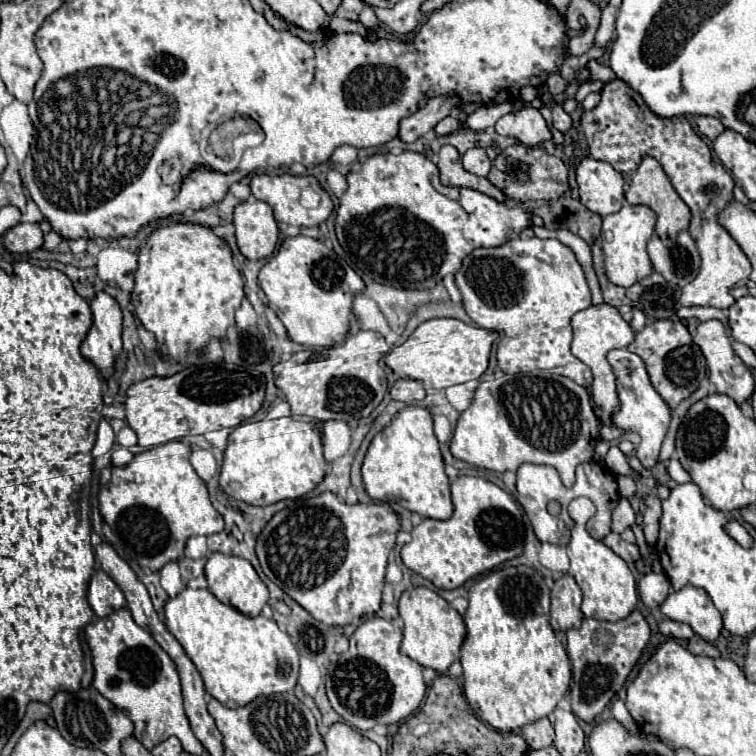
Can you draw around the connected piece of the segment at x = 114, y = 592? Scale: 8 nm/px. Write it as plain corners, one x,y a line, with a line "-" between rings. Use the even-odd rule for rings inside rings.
101,568
95,570
95,574
93,574
93,578
91,578
87,600
89,600
93,612
95,612
99,618
103,618
103,616
111,614
113,610
125,606
125,596
123,596
121,588
119,588
119,586
113,582
113,578
111,578
107,572
103,572

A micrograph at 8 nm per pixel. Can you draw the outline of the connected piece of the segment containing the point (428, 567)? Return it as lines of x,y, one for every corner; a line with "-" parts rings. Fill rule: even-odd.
459,476
451,484
453,492
453,506
455,512
449,520
433,520
425,518
419,526
413,528
413,540
403,546
401,558
407,568
421,574
423,578
429,578
437,588
453,590
463,586
469,578
475,578
483,572
489,572
491,568
519,556
523,552
523,540
525,540
525,528
523,528
523,514
519,504
509,496
505,490
495,486
493,482
481,478
481,476

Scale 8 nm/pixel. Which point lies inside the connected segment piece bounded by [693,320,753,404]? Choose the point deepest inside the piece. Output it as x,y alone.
726,370

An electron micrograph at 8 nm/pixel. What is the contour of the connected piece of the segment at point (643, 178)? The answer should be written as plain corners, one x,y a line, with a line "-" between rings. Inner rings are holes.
645,156
643,162
639,164
639,168
635,170
635,174
631,178
631,184
629,184
629,190
625,192
625,198
627,198
629,204
645,204
657,214
659,228
655,228
655,232
659,234
659,238
673,238
673,236
677,236
677,232
681,232
689,226
689,220
691,220
689,206
675,192
675,188
669,182
663,166
651,156

